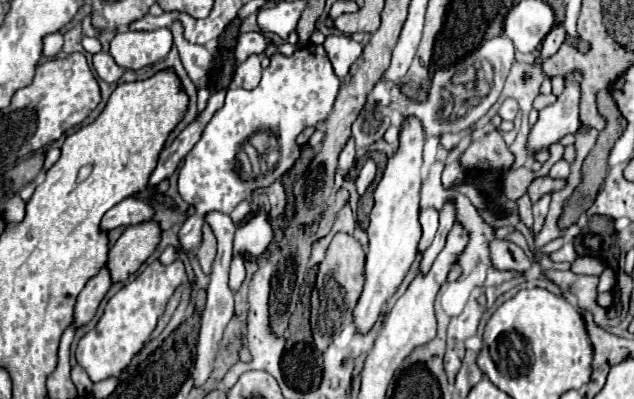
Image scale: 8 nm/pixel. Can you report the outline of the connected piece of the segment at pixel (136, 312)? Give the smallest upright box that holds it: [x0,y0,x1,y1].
[76,260,186,382]

